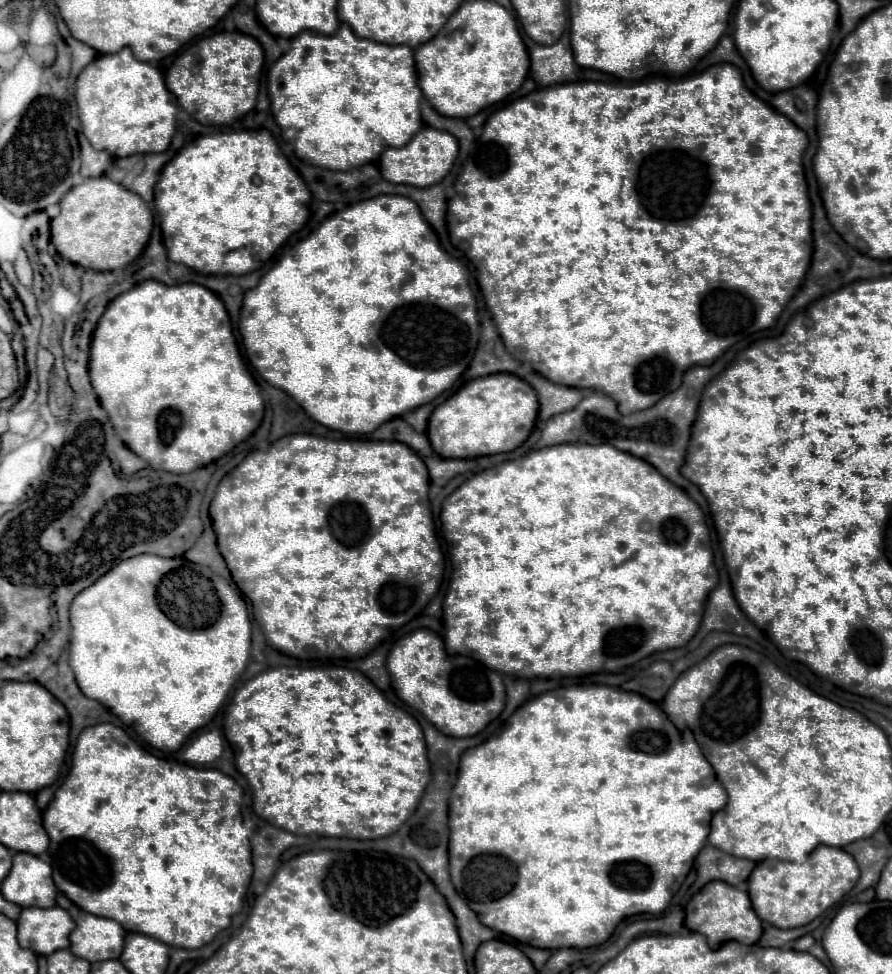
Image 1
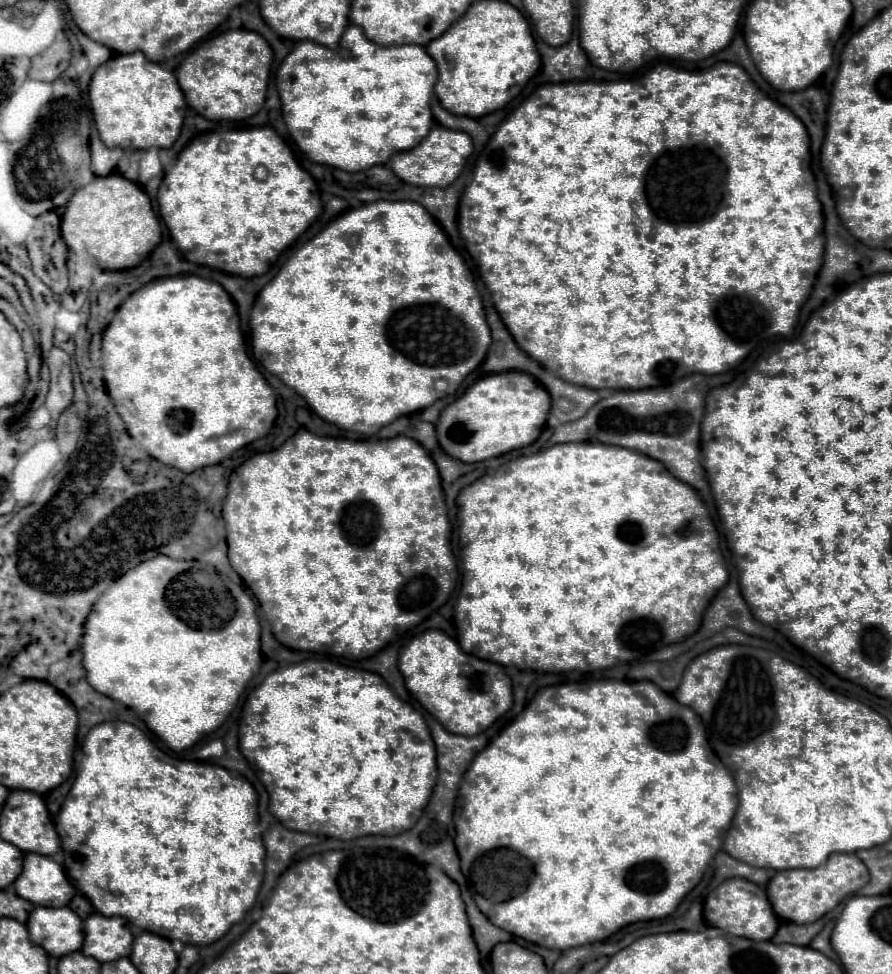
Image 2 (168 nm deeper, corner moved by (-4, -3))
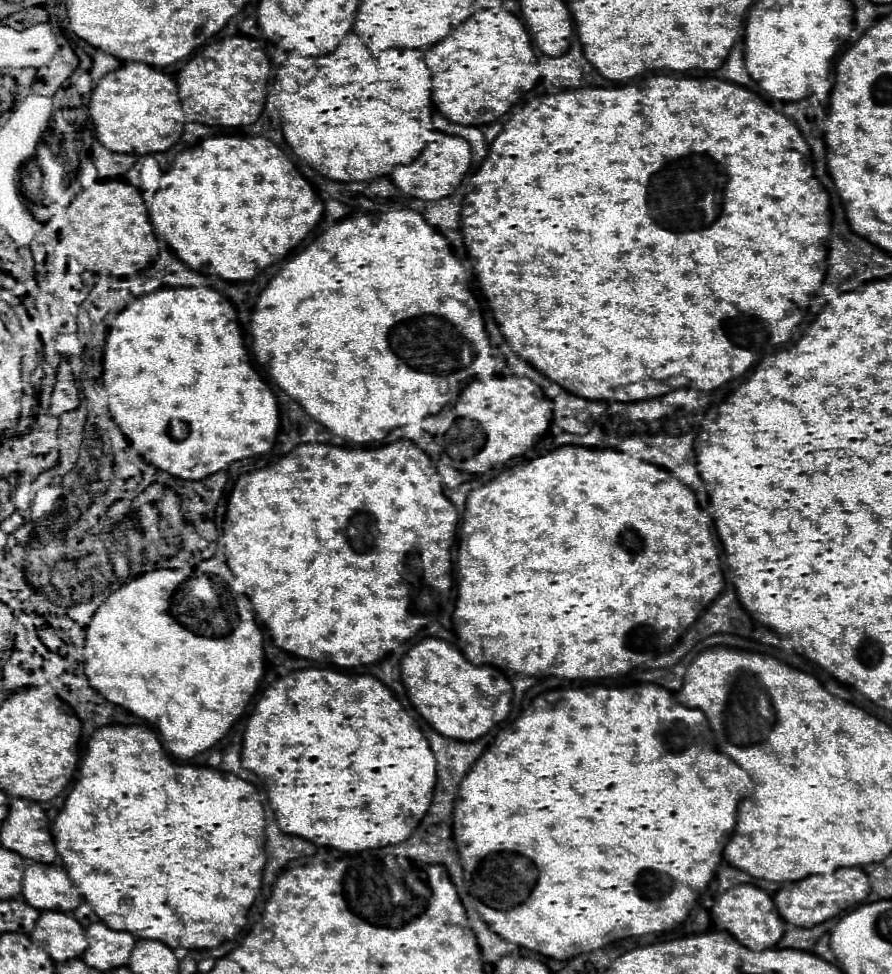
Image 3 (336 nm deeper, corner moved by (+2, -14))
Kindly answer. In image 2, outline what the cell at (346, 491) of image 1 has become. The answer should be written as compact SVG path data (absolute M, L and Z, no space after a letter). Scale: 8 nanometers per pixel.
M303 429L303 431L299 431L299 433L295 433L295 435L293 435L293 437L291 437L291 439L287 439L287 441L285 441L285 443L283 443L283 445L281 445L281 447L279 447L279 448L277 448L277 449L275 449L275 451L267 451L267 452L263 452L263 453L257 453L257 454L255 454L255 455L253 455L253 456L252 456L252 457L251 457L251 458L249 458L249 459L247 459L247 461L245 461L245 462L244 462L244 463L243 463L243 464L242 464L242 465L241 465L241 467L239 467L239 469L235 469L235 471L233 471L233 475L231 475L231 477L229 477L229 493L227 493L227 497L225 497L225 505L223 505L223 519L225 519L225 529L227 529L227 547L229 547L229 561L231 561L231 567L233 567L233 569L235 569L235 571L237 571L237 573L239 573L239 577L241 577L241 579L243 579L243 583L245 583L245 585L247 585L247 587L249 587L249 589L251 589L251 593L253 593L253 595L255 595L255 599L257 599L257 603L259 603L259 607L261 607L261 613L263 613L263 615L265 615L265 619L267 619L267 621L269 621L269 625L271 625L271 629L273 629L273 635L275 635L275 639L277 639L277 641L279 641L279 643L283 643L283 645L285 645L285 647L289 647L289 649L297 649L297 651L325 651L325 655L329 655L329 656L334 656L334 657L347 657L347 659L365 659L365 657L371 657L371 655L375 655L375 654L377 654L377 653L378 653L378 652L377 652L377 651L380 651L380 650L382 650L382 649L383 649L383 648L384 648L384 647L385 647L385 646L386 646L386 645L388 645L388 644L390 644L390 643L389 643L389 641L391 641L391 637L393 637L393 633L395 633L395 629L403 629L403 630L408 630L408 629L411 629L411 628L413 628L413 625L419 625L419 623L421 623L421 621L423 621L423 619L425 619L425 617L429 617L429 615L430 615L430 616L431 616L431 613L435 613L435 611L437 611L437 609L438 609L438 611L437 611L437 612L436 612L436 613L438 613L438 614L439 614L439 615L440 615L440 616L442 616L442 615L441 615L441 614L440 614L440 613L439 613L439 609L440 609L440 608L441 608L441 605L443 605L443 603L445 603L445 601L447 601L447 599L450 599L450 597L451 597L451 596L452 596L452 595L453 595L453 594L455 594L455 595L457 595L457 596L458 596L458 595L459 595L459 594L460 594L460 592L461 592L461 587L462 587L462 586L461 586L461 585L458 585L458 586L457 586L457 587L456 587L456 588L455 588L455 589L454 589L454 591L453 591L453 587L455 587L455 581L456 581L456 582L461 582L461 581L457 581L457 580L459 580L459 579L460 579L460 578L459 578L459 576L457 576L457 574L459 574L459 573L458 573L458 571L457 571L457 569L458 569L458 567L459 567L459 566L458 566L458 565L457 565L457 562L456 562L456 559L455 559L455 557L456 557L456 556L455 556L455 555L453 555L453 554L454 554L454 553L453 553L453 551L452 551L452 546L450 546L450 547L451 547L451 549L449 549L449 540L450 540L450 545L451 545L451 532L452 532L452 524L451 524L451 521L450 521L450 518L449 518L449 517L447 517L447 509L445 509L445 503L443 503L443 498L444 498L444 502L445 502L445 492L444 492L444 486L445 486L445 485L449 485L449 484L452 484L452 483L445 483L445 482L444 482L444 481L443 481L443 480L442 480L442 479L439 479L439 471L437 471L437 465L435 465L435 463L433 463L433 459L431 459L431 455L429 455L429 453L427 453L427 451L425 451L425 449L423 449L423 447L421 447L421 445L419 445L419 443L417 443L417 441L413 441L413 439L409 439L409 437L393 437L393 439L361 439L361 441L349 441L349 439L333 439L333 437L319 437L319 435L315 435L315 433L309 433L309 431L305 431L305 429Z

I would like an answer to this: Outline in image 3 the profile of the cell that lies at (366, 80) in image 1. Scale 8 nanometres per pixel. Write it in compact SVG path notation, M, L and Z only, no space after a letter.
M347 34L341 40L341 44L337 46L337 50L333 50L333 54L311 56L311 58L289 54L285 58L285 62L281 64L277 74L297 78L297 80L275 80L275 84L272 86L275 91L285 91L277 94L277 104L279 104L281 126L283 126L283 137L286 143L303 162L309 164L311 168L315 168L317 172L321 172L323 176L331 178L331 180L339 180L339 182L359 180L359 182L363 182L363 180L371 180L371 178L381 176L381 174L389 174L395 166L407 166L409 162L413 162L413 158L431 140L431 134L433 134L433 124L431 124L431 80L433 80L433 76L429 74L429 68L425 66L421 50L385 50L379 56L371 56L357 36Z

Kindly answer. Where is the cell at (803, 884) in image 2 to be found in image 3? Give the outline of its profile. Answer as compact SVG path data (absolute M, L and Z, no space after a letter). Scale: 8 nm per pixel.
M841 868L829 876L811 874L797 882L789 882L773 896L773 902L777 906L777 914L781 914L785 922L793 926L813 926L827 920L835 912L847 908L849 904L863 900L867 892L869 892L869 876L865 872L861 872L859 868Z

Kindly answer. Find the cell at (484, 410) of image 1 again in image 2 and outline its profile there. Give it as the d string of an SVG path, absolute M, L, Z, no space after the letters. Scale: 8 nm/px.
M521 371L495 373L473 383L459 399L449 403L435 427L441 449L463 463L477 463L513 449L531 445L549 415L551 397L545 387Z

